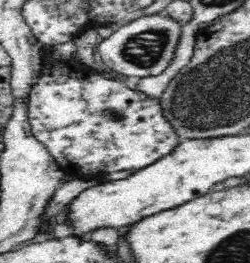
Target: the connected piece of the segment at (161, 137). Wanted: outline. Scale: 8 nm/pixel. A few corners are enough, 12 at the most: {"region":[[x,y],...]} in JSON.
{"region":[[53,60],[29,90],[32,136],[64,174],[101,178],[178,136],[132,82]]}

